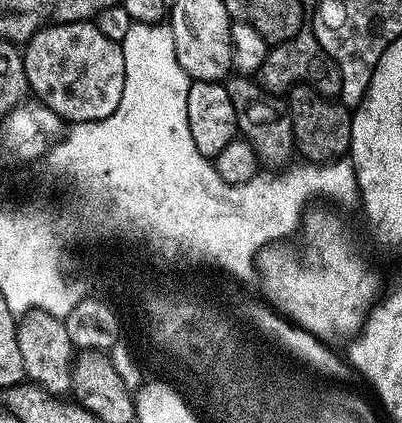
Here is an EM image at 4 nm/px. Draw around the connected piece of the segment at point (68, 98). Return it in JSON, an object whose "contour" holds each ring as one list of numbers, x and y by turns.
{"contour":[[92,20,49,24,27,41,22,59,28,88,67,123,103,120,122,100,126,65,121,44,109,40]]}

